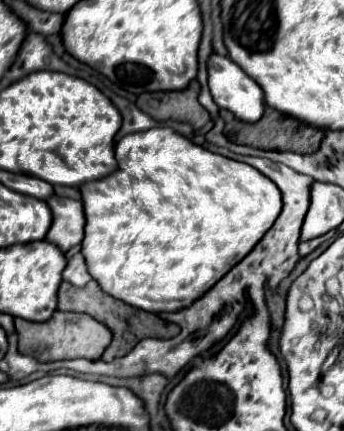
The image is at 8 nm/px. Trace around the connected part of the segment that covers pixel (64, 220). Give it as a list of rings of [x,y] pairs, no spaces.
[[[52,195],[46,199],[46,203],[50,205],[54,217],[46,241],[60,247],[62,253],[72,249],[74,245],[80,245],[84,239],[84,225],[86,225],[82,201]]]

